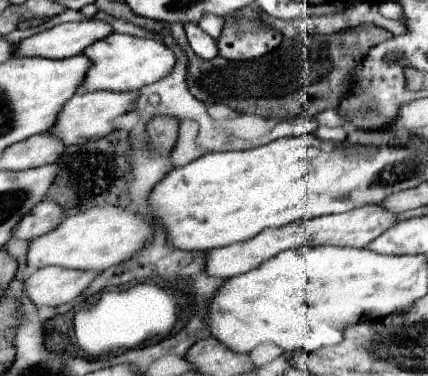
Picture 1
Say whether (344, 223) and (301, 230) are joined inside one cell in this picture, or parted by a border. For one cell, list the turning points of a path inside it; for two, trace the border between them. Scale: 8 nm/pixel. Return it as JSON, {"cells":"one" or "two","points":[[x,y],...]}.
{"cells":"one","points":[[308,232],[303,236]]}

